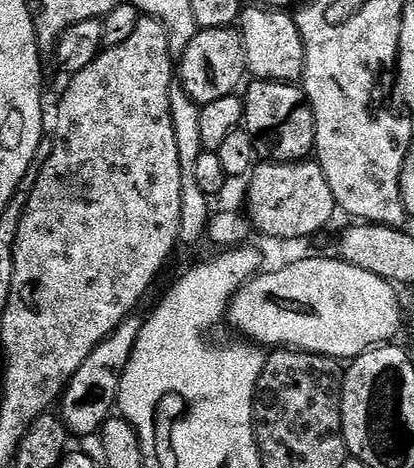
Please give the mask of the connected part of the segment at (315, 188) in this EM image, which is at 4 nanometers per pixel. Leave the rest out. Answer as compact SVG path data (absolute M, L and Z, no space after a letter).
M262 161L249 176L250 211L248 218L270 239L306 239L322 231L334 219L339 210L334 200L332 185L324 177L324 169L317 161L301 163L275 163Z

